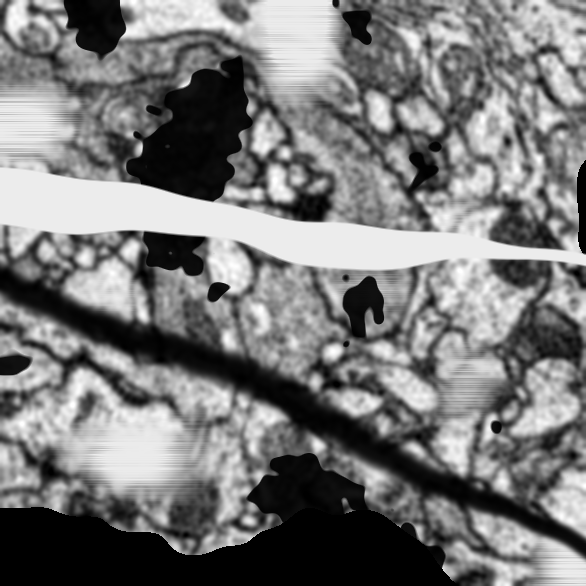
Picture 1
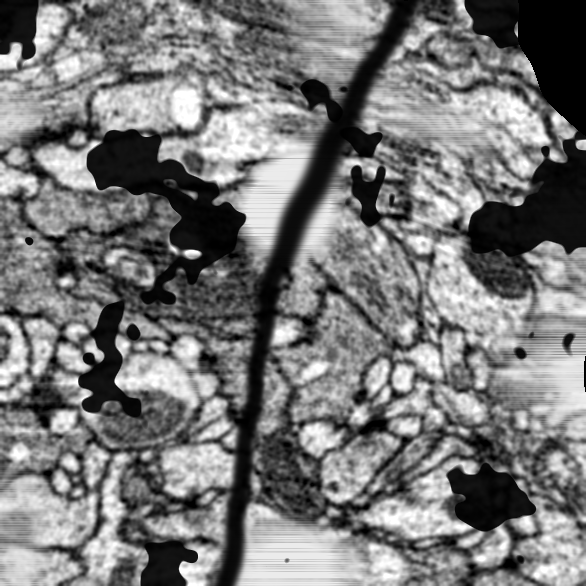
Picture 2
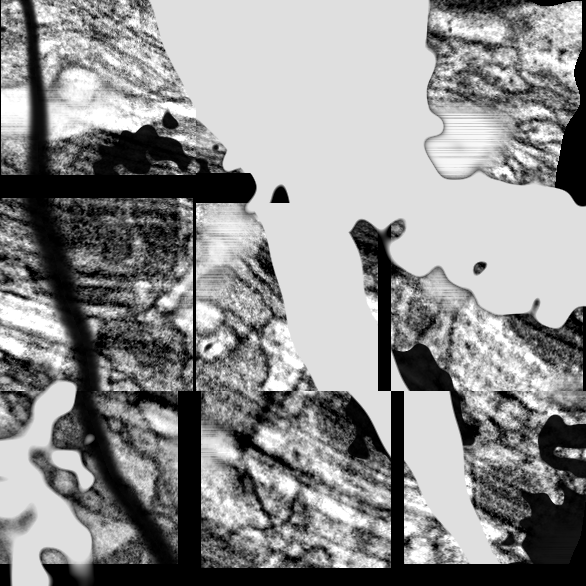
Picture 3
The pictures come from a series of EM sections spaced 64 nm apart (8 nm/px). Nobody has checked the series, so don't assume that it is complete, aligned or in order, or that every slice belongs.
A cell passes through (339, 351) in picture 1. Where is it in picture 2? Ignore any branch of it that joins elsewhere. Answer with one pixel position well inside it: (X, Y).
(378, 376)

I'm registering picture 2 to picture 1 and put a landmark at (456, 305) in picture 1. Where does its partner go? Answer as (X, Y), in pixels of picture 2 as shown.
(462, 315)

